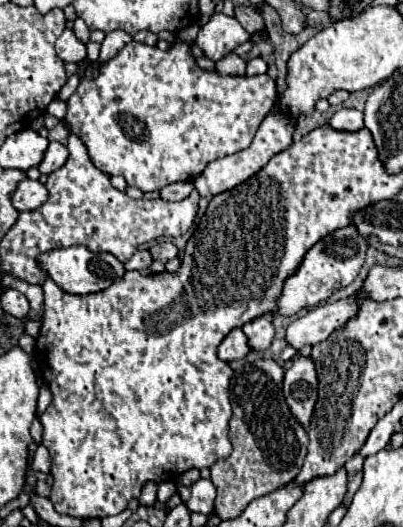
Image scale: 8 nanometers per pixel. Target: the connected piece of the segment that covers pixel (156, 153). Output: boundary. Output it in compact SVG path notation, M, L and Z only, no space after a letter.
M175 40L173 48L167 50L167 52L159 50L157 46L147 46L147 44L141 44L141 42L129 42L129 44L125 44L125 48L115 58L111 58L111 60L107 60L99 66L99 74L95 78L89 80L89 78L81 76L77 92L67 100L65 122L69 126L69 134L75 134L75 136L81 138L81 142L89 150L91 162L103 174L123 176L129 186L137 186L143 192L151 192L151 190L161 190L163 186L175 184L175 182L181 182L181 180L191 182L207 168L209 162L249 148L249 144L253 142L253 132L257 132L257 128L261 126L261 120L271 112L271 108L275 106L275 100L277 100L275 80L271 80L267 74L265 76L219 76L217 72L203 72L201 68L197 68L195 58L189 52L189 44L183 44L179 40Z

